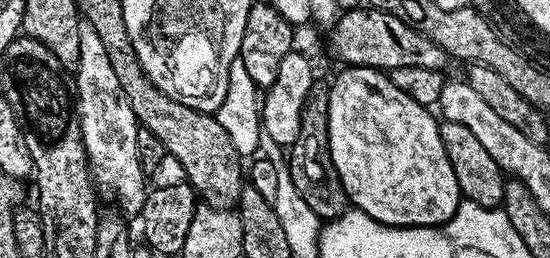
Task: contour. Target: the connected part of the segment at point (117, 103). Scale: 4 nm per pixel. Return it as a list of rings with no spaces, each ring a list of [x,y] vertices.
[[[83,18],[78,25],[78,41],[80,61],[74,68],[74,98],[76,112],[80,114],[88,166],[94,172],[95,186],[100,189],[105,187],[120,202],[119,210],[125,216],[139,216],[146,194],[146,172],[138,157],[138,124],[134,110],[122,91],[97,30]]]

